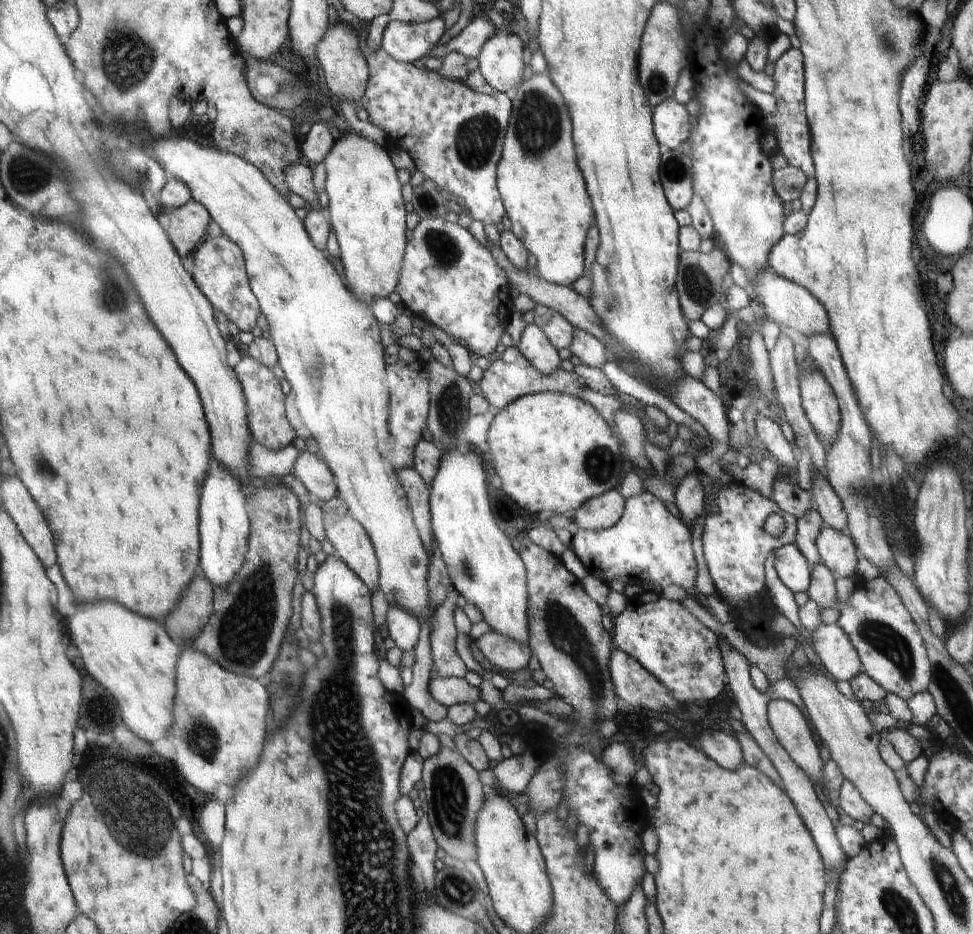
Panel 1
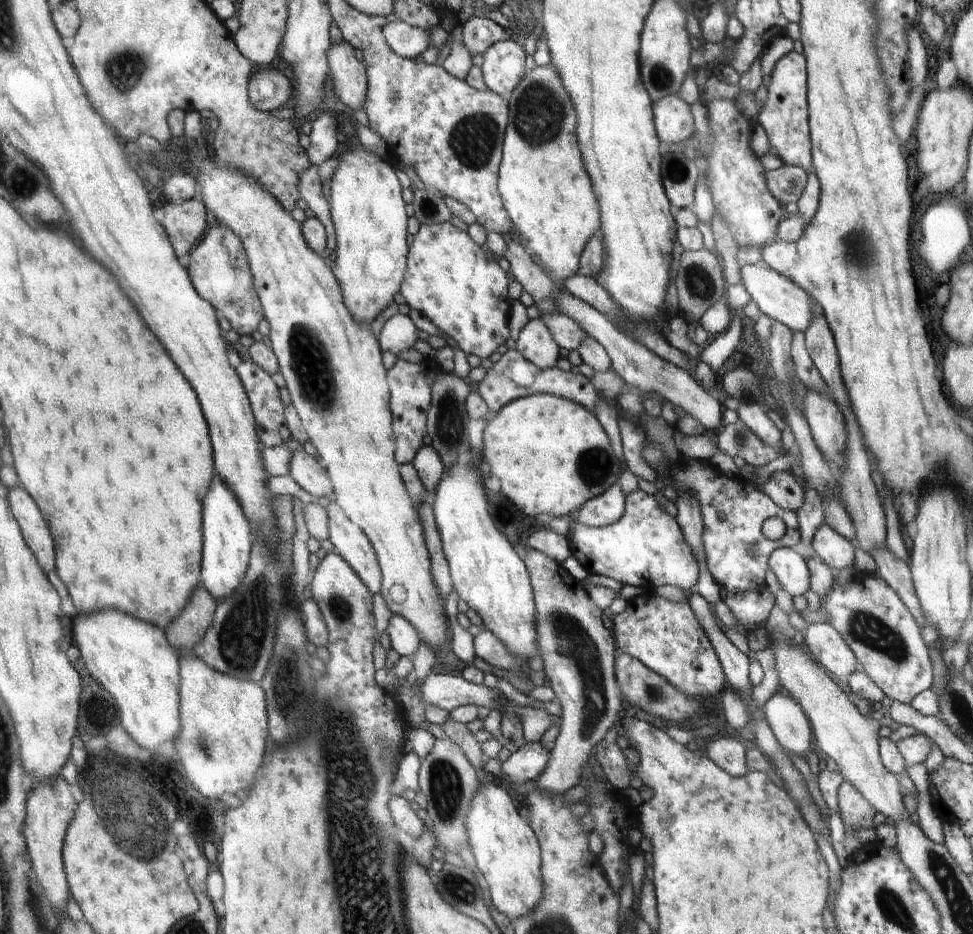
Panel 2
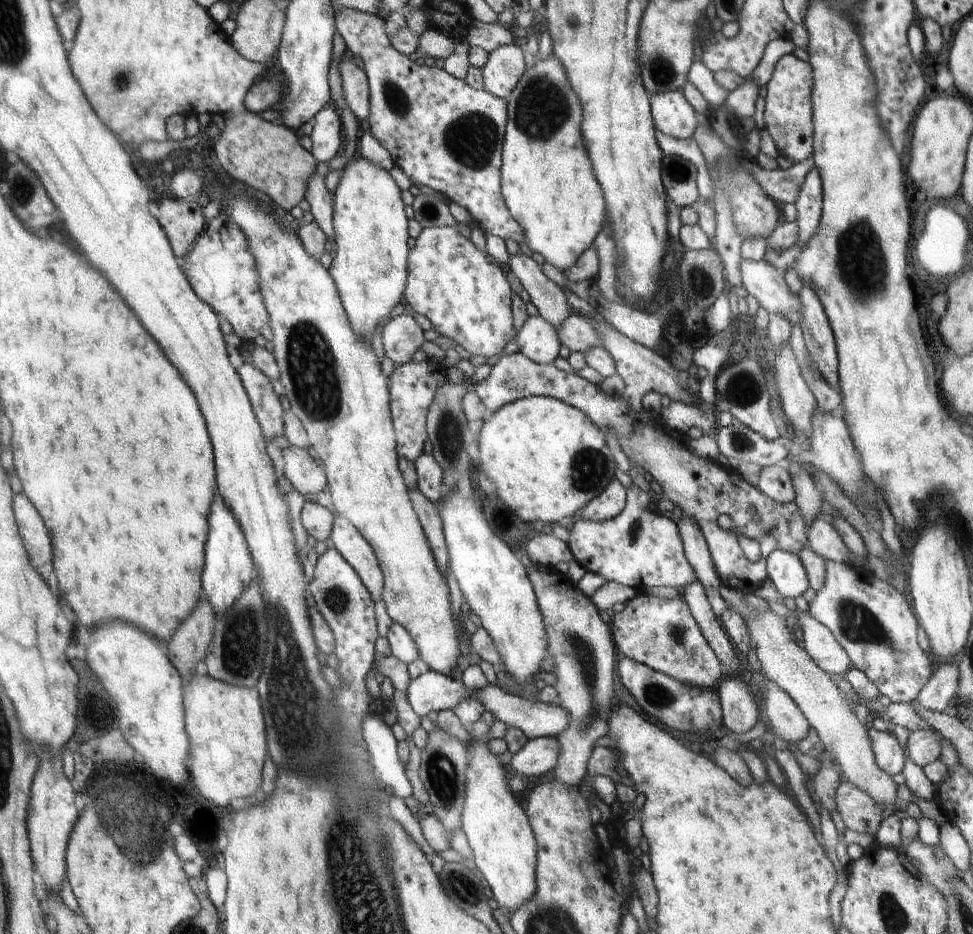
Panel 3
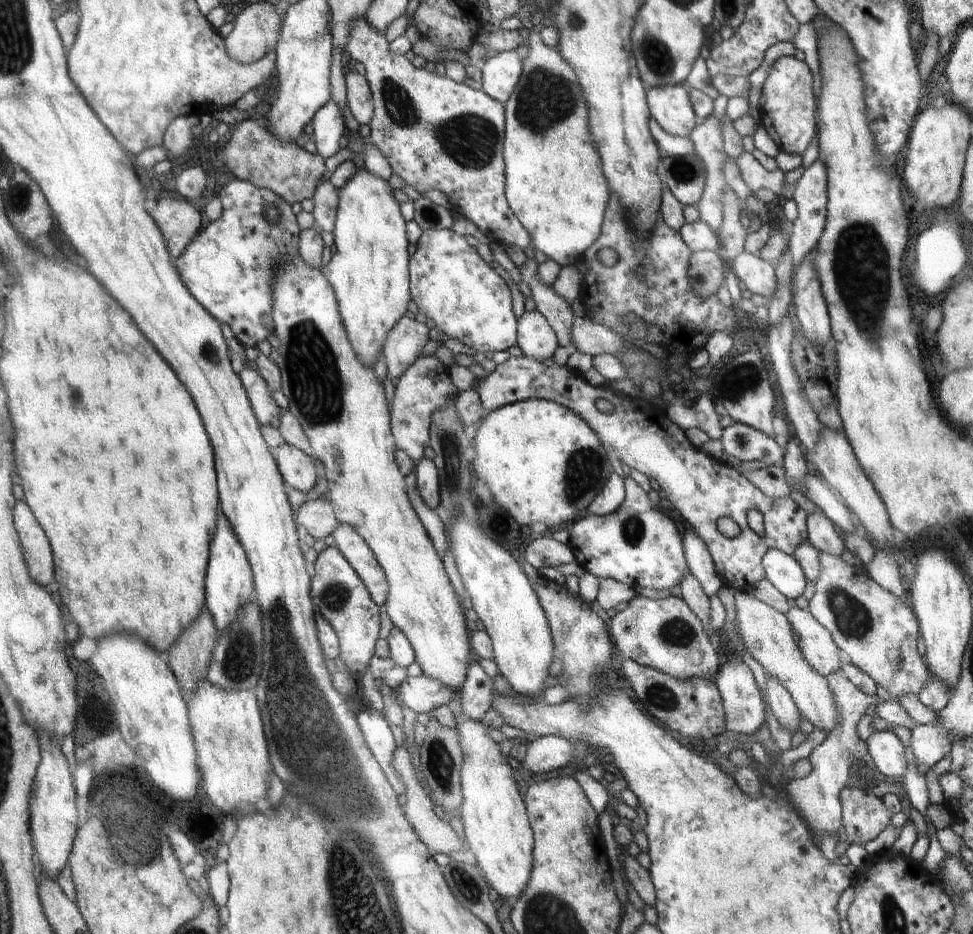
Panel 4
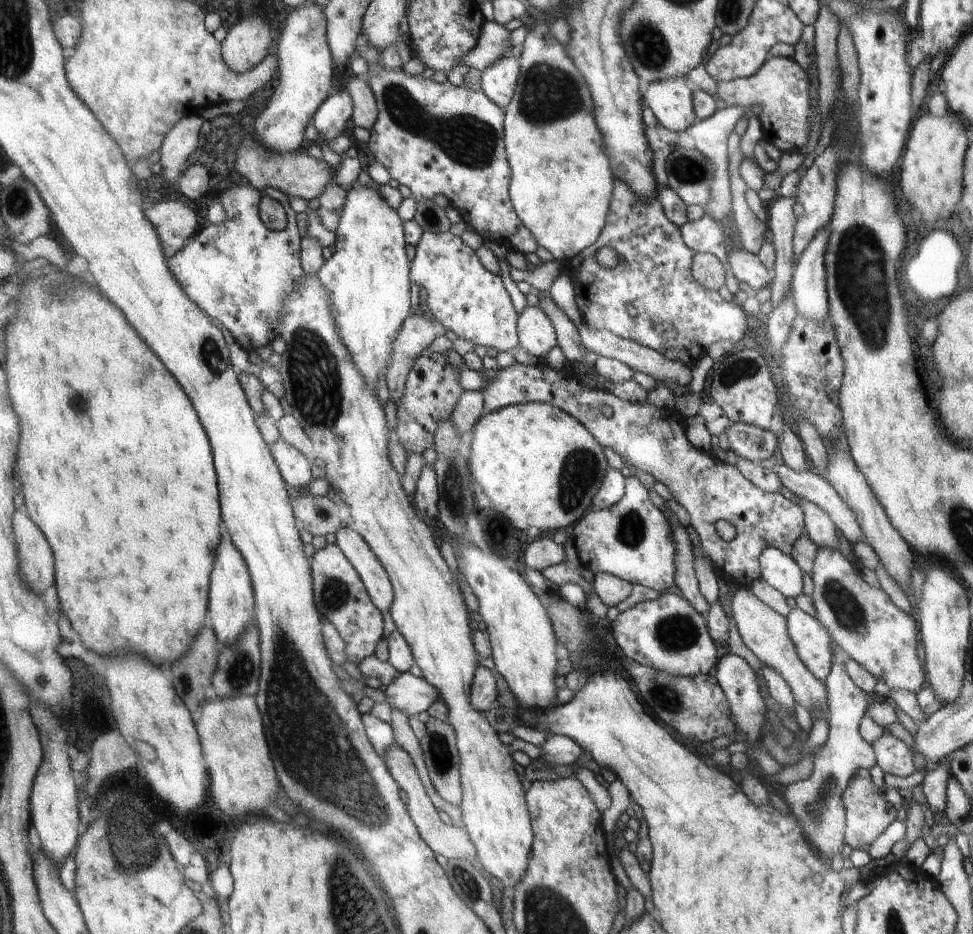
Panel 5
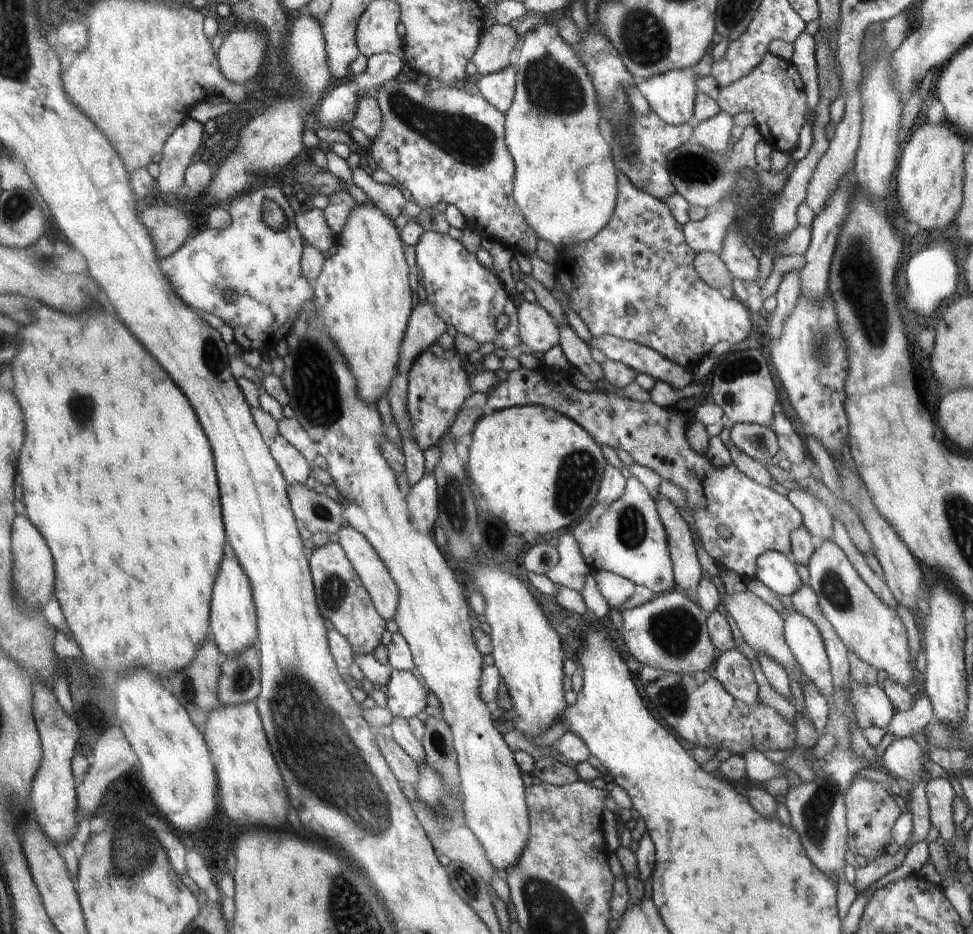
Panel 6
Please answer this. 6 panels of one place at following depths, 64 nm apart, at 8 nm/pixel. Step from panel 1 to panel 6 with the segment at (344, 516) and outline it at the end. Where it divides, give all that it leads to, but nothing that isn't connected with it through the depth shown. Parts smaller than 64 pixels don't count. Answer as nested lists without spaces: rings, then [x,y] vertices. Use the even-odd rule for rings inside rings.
[[[343,526],[338,533],[338,542],[345,549],[346,556],[353,563],[362,584],[369,591],[377,611],[386,620],[394,620],[401,600],[397,582],[390,576],[385,562],[377,550],[366,540],[362,532],[352,526]]]

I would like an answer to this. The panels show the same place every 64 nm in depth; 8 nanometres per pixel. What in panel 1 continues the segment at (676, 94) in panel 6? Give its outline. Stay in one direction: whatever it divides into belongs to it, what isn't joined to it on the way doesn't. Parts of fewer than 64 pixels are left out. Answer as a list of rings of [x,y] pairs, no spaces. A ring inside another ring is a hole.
[[[676,98],[663,100],[653,109],[654,132],[662,149],[682,149],[692,132],[692,122],[686,108]]]

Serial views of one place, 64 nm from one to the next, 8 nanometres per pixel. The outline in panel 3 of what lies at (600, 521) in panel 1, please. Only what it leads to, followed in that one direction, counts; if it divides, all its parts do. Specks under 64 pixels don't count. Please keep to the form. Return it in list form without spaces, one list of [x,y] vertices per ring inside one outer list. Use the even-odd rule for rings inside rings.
[[[614,478],[610,480],[609,486],[596,499],[586,504],[586,508],[582,510],[579,518],[594,520],[594,522],[612,520],[612,518],[616,518],[622,512],[627,496],[627,489],[620,484],[619,480]]]

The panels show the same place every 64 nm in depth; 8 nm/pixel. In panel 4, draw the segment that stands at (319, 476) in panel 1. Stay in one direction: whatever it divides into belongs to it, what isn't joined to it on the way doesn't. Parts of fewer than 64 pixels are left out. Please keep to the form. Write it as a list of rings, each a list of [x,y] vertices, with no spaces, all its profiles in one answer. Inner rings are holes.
[[[284,443],[275,453],[278,465],[291,490],[298,490],[305,495],[314,489],[318,482],[316,466],[310,454]]]

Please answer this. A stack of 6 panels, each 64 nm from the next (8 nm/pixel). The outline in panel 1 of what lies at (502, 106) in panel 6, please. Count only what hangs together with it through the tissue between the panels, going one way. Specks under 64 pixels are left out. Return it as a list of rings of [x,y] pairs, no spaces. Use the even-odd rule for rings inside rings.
[[[499,32],[486,40],[477,61],[481,75],[498,93],[508,92],[523,81],[522,42],[516,34]]]

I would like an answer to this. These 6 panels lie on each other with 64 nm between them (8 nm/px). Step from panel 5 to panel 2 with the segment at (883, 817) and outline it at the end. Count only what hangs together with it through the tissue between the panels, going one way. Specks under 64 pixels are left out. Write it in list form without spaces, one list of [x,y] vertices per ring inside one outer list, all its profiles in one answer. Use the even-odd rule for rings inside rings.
[[[846,781],[841,783],[837,800],[844,825],[860,829],[876,828],[873,818],[876,816],[877,810],[852,784]]]

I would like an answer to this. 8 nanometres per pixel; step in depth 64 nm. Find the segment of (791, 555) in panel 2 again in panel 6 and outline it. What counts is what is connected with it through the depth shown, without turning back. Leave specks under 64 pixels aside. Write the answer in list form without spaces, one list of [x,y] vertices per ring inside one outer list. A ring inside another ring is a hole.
[[[771,550],[758,556],[754,576],[778,596],[790,596],[804,583],[801,576],[798,576],[797,565],[793,559]]]

